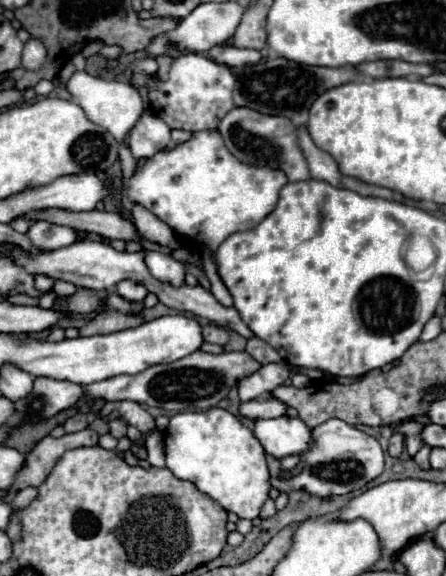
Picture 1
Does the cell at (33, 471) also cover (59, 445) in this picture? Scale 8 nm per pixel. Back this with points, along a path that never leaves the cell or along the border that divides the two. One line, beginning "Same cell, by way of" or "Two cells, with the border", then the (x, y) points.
Same cell, by way of (46, 456)

